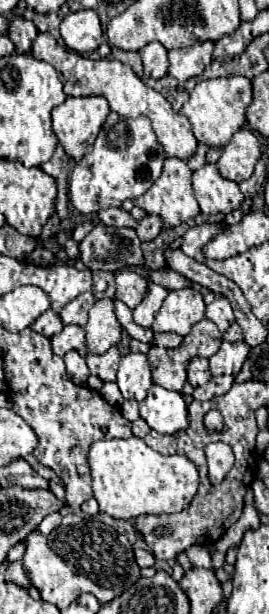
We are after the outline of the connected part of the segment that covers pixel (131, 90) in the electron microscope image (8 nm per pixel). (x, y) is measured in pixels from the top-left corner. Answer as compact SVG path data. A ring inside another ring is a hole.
M39 34L33 40L33 48L31 48L31 56L37 60L43 60L47 64L51 64L61 80L63 80L63 90L67 96L103 96L107 98L109 106L113 112L127 116L127 118L135 118L135 116L147 116L153 124L153 130L159 138L159 144L165 150L165 156L175 156L181 160L187 160L189 156L193 156L195 148L197 148L197 140L191 132L191 124L185 116L173 112L171 104L153 88L145 86L141 82L141 78L125 64L121 64L119 60L89 60L83 58L81 54L67 50L65 46L61 46L51 34Z

